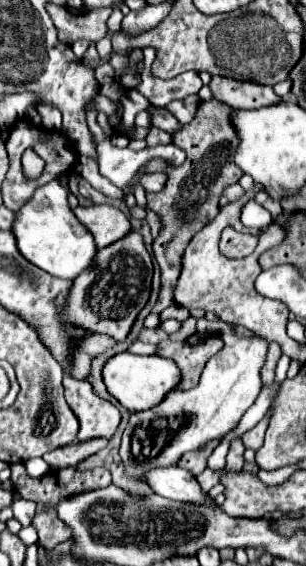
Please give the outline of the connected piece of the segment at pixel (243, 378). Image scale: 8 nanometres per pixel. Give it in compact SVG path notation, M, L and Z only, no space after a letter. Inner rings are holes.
M205 318L199 319L197 322L197 331L207 330L216 335L221 335L225 347L209 359L209 363L203 369L201 381L197 387L189 389L189 391L171 391L167 393L167 397L163 397L163 401L159 405L155 405L155 409L147 409L147 411L137 411L131 413L129 423L123 431L121 437L121 459L125 463L125 471L129 477L143 481L143 473L153 469L153 467L169 467L169 465L177 465L177 461L181 459L183 453L187 451L195 451L201 445L205 445L207 441L219 439L223 435L227 435L233 427L237 427L239 419L243 417L243 413L255 403L263 383L261 383L261 367L265 361L265 353L267 353L267 341L253 335L253 337L237 337L231 331L231 325L225 321L208 321Z

